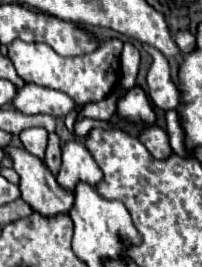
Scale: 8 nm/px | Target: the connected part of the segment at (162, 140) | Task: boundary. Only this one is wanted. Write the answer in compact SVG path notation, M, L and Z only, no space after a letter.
M149 125L149 127L143 127L143 131L139 133L139 139L141 143L145 143L147 151L155 157L155 159L167 159L173 151L171 151L171 145L169 145L169 135L167 131L163 131L161 127L157 125Z

